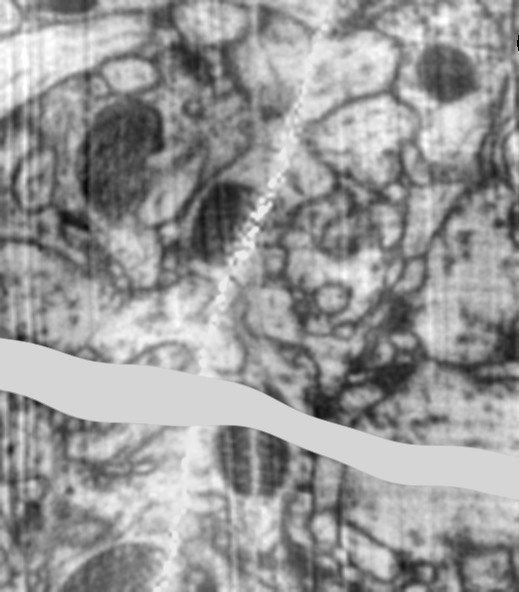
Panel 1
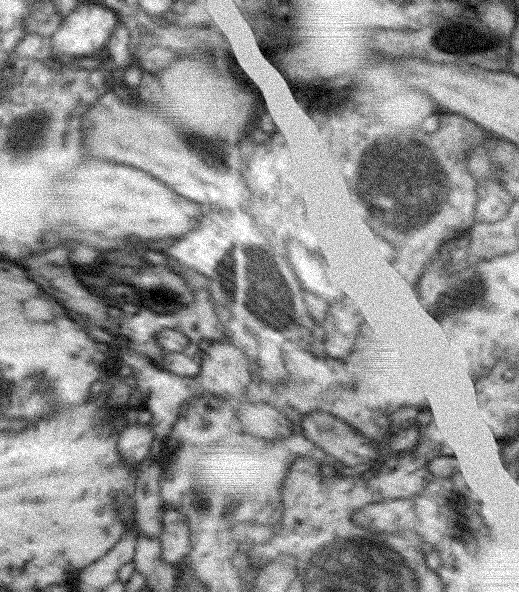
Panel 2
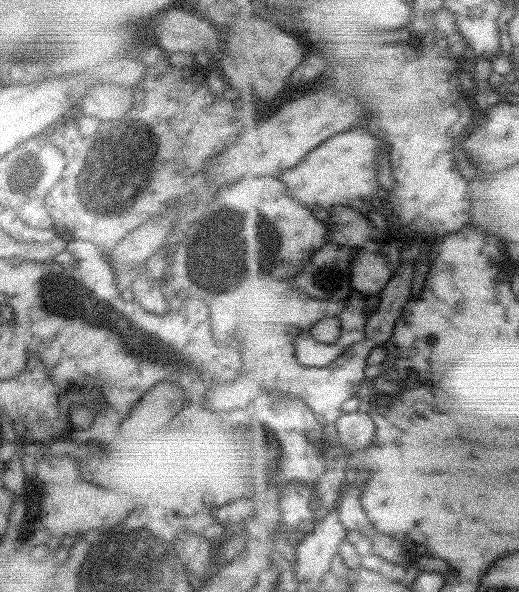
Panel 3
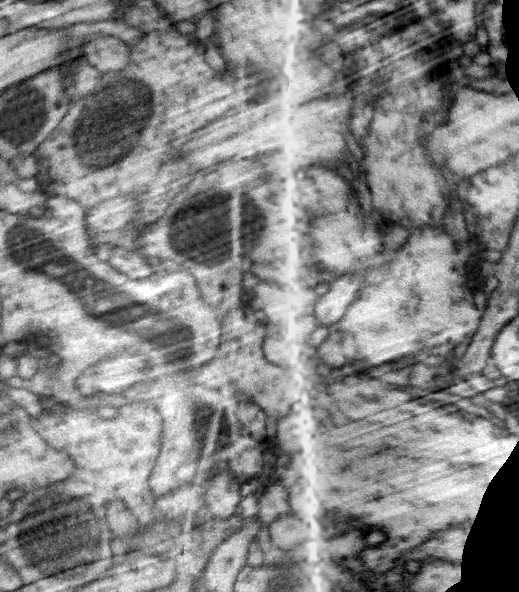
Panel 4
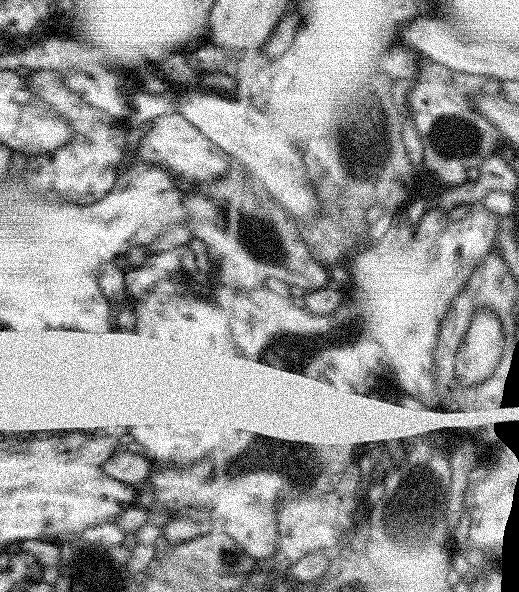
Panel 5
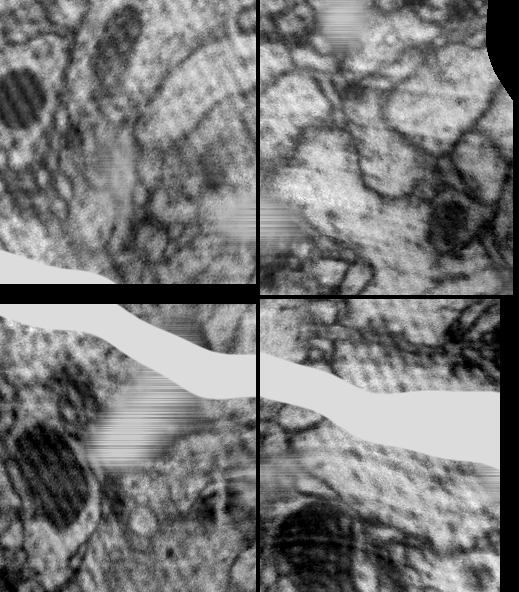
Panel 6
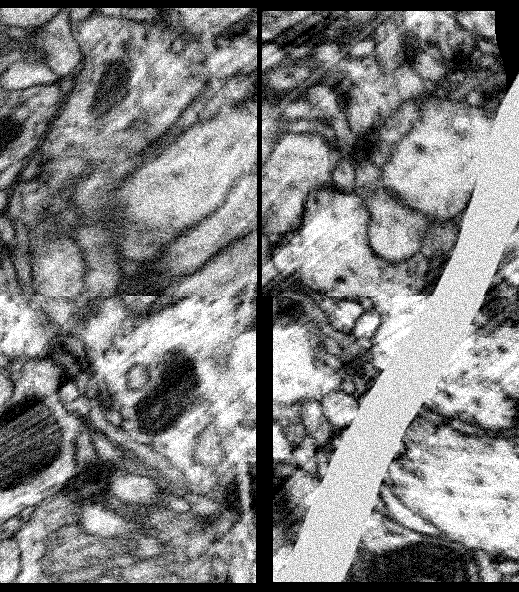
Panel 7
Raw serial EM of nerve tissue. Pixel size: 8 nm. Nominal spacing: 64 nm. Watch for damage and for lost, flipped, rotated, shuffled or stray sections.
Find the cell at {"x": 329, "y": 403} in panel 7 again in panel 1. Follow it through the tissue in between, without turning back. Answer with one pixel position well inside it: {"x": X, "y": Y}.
{"x": 359, "y": 399}

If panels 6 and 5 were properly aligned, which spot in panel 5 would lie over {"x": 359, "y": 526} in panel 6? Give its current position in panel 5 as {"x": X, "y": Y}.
{"x": 59, "y": 552}

